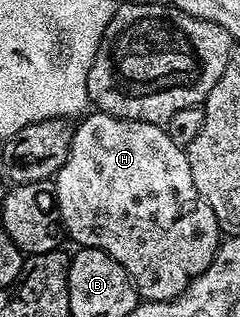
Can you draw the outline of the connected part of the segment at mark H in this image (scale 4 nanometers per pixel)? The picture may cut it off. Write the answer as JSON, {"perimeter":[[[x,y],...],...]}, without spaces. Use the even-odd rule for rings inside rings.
{"perimeter":[[[102,113],[94,114],[88,114],[86,117],[78,120],[78,123],[80,122],[79,127],[77,123],[77,126],[71,132],[68,159],[53,176],[53,184],[55,183],[53,194],[55,207],[57,212],[59,211],[59,219],[63,222],[63,227],[67,230],[68,237],[75,242],[75,245],[101,249],[105,253],[109,253],[109,257],[113,257],[113,261],[121,264],[125,269],[125,273],[130,277],[131,282],[134,283],[135,290],[139,292],[144,300],[165,301],[166,299],[176,299],[182,291],[187,290],[188,285],[198,275],[205,273],[205,269],[209,269],[209,265],[213,261],[213,257],[217,253],[221,242],[221,232],[217,217],[213,213],[213,209],[209,209],[209,205],[203,200],[201,193],[197,193],[197,185],[193,185],[193,173],[187,160],[186,150],[173,145],[173,137],[169,137],[167,130],[160,124],[146,123],[136,119],[118,119],[112,115],[104,115]]]}

